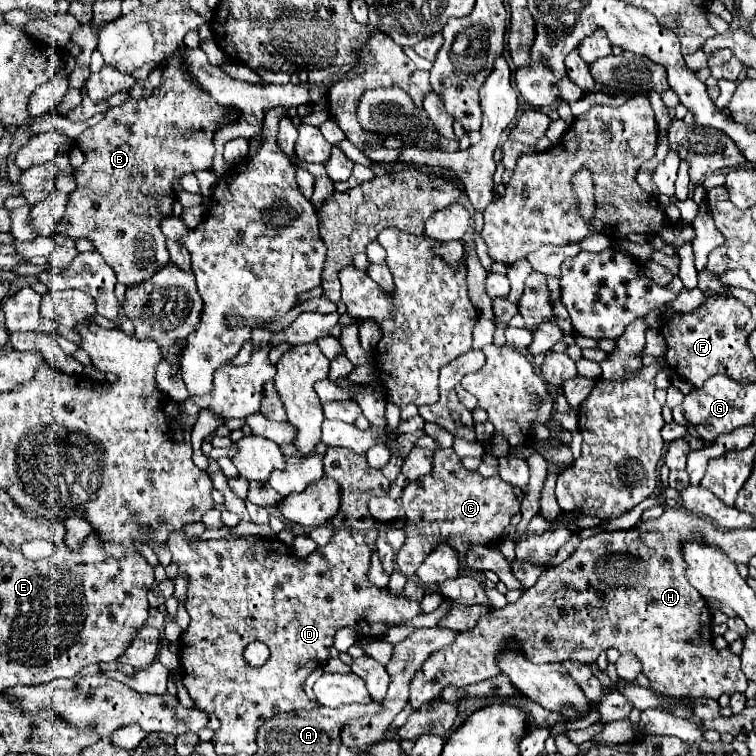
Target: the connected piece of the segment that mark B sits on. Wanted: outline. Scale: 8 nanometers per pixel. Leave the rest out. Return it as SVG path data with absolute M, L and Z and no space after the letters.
M176 53L164 69L160 87L156 87L150 97L130 97L122 105L110 107L96 127L86 129L78 137L78 147L84 151L86 161L74 171L78 187L70 193L66 213L56 225L56 231L66 233L72 239L88 237L96 251L114 269L118 283L124 283L126 287L134 287L138 281L152 277L170 261L160 223L166 217L172 217L172 205L176 203L174 185L184 173L194 173L202 167L212 169L216 153L214 135L222 125L232 125L230 111L212 101L212 97L182 71L182 63L182 55Z

